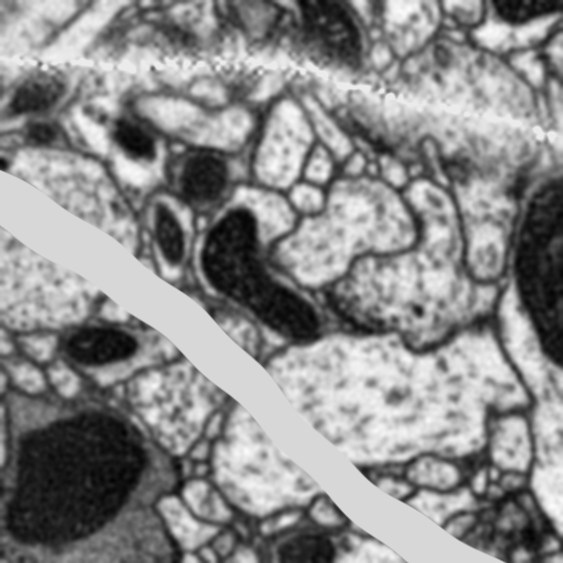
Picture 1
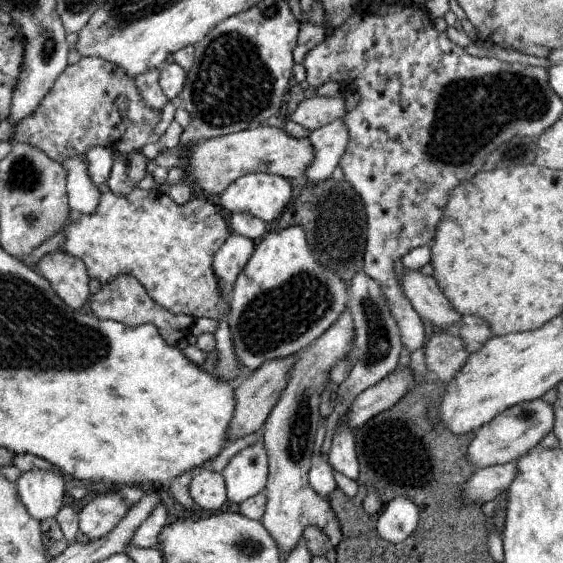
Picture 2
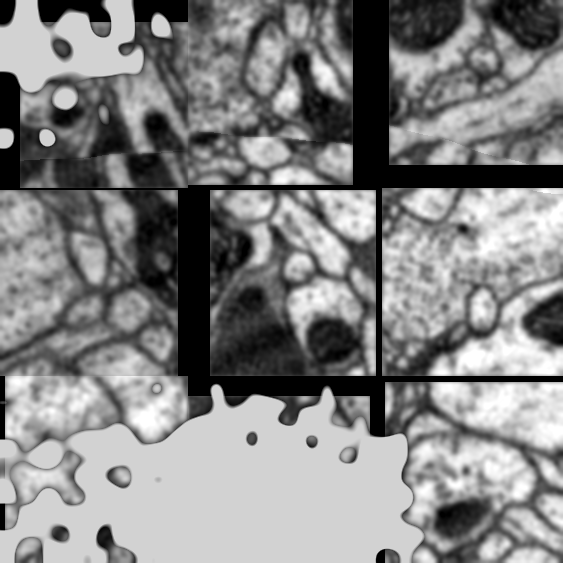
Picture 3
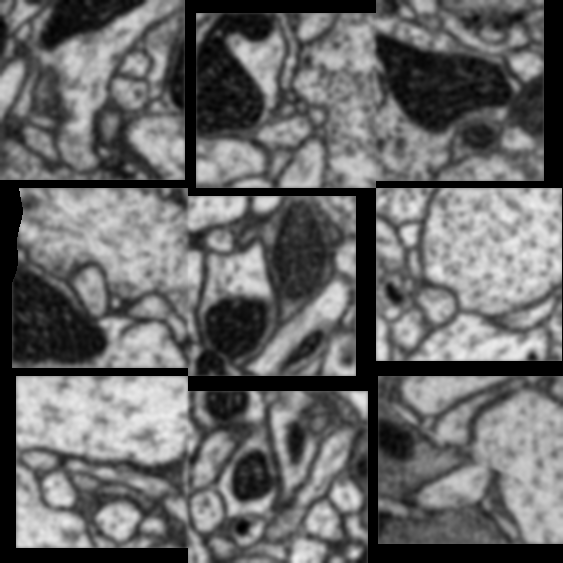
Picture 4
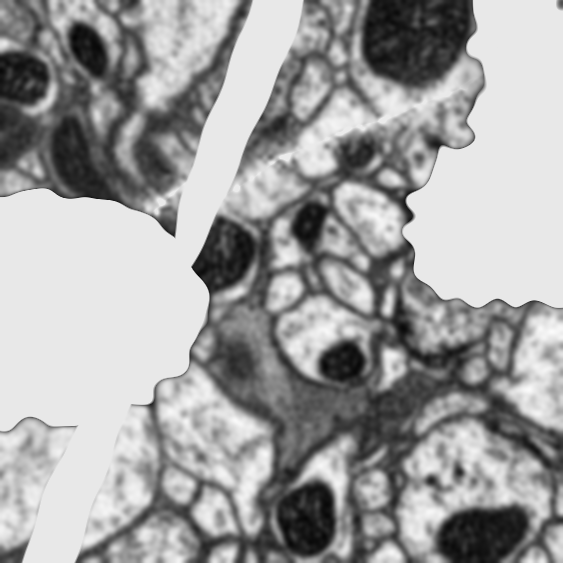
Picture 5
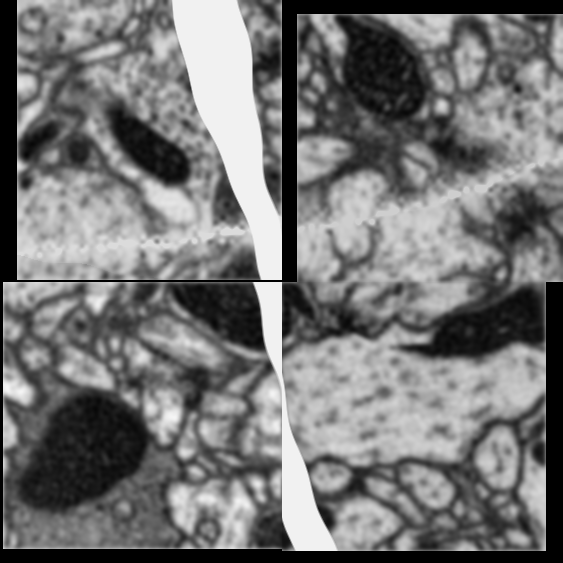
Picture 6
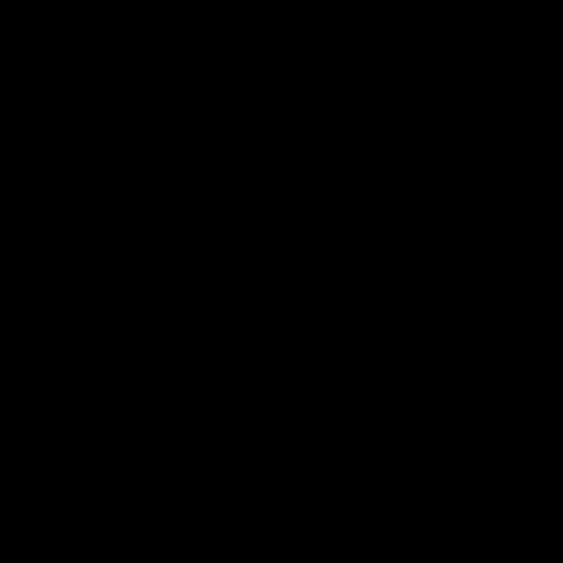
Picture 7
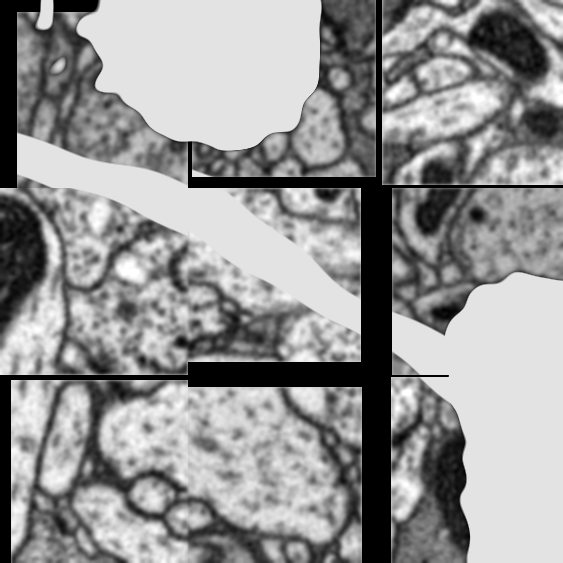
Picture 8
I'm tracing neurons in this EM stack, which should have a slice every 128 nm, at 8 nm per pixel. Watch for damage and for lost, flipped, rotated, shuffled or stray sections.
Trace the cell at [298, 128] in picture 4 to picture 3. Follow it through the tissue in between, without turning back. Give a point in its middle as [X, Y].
[260, 148]

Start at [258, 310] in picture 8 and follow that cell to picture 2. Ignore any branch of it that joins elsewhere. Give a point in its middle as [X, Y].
[168, 247]

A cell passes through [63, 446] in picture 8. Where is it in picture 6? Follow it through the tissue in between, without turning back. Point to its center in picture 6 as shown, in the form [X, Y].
[497, 459]

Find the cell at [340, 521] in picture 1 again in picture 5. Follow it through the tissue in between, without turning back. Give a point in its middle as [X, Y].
[373, 490]

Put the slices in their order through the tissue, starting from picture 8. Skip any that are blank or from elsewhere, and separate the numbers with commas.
8, 1, 6, 2, 4, 3, 5

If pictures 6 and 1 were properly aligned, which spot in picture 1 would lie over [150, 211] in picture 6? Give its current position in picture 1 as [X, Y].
[124, 190]

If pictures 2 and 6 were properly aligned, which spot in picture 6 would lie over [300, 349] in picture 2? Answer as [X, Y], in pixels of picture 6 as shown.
[220, 342]

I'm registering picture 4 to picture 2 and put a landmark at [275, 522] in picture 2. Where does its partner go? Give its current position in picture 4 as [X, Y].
[281, 544]

